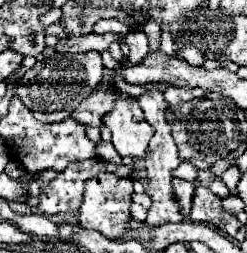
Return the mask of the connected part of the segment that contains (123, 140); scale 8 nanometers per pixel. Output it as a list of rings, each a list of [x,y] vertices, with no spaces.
[[[120,98],[106,114],[104,124],[110,128],[112,144],[120,156],[132,156],[136,160],[146,156],[154,128],[146,122],[144,112],[136,100]]]

